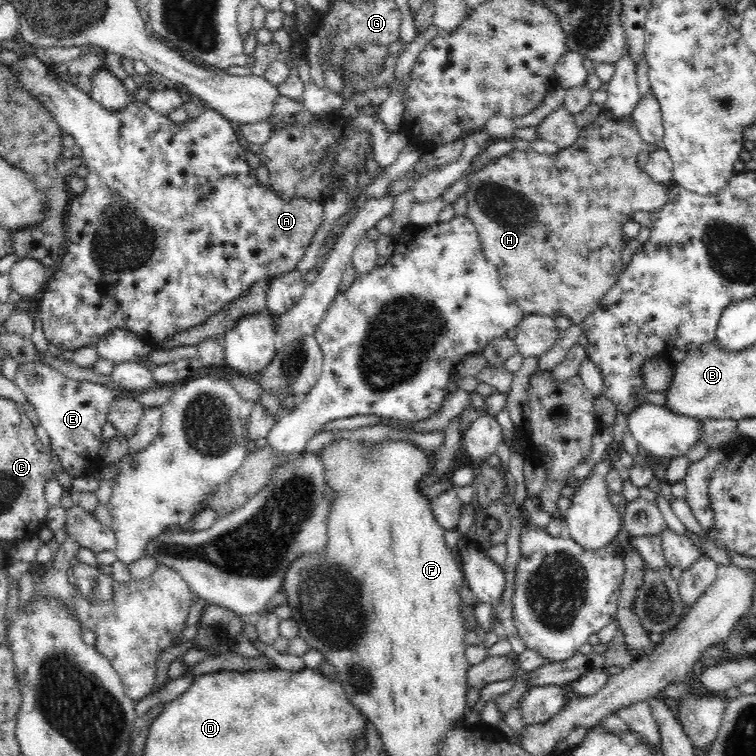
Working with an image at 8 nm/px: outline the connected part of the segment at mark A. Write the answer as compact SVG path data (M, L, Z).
M23 54L23 57L11 64L11 68L24 90L34 95L52 113L64 134L72 136L76 144L81 146L81 156L88 168L84 192L80 196L72 197L67 204L65 236L70 241L68 251L62 253L61 259L49 273L50 277L39 303L39 316L45 337L58 349L75 351L83 346L95 346L101 338L116 328L129 330L132 334L137 334L147 346L154 346L156 342L163 342L176 333L204 324L208 318L230 306L236 298L242 298L256 282L271 282L274 278L280 278L282 274L292 272L312 243L315 231L324 220L324 204L300 197L286 201L280 197L280 193L272 191L270 184L258 183L256 169L251 168L246 162L247 147L239 135L237 126L218 111L205 107L195 119L189 118L179 124L170 120L168 116L154 112L144 102L132 101L122 110L106 110L87 93L60 79L56 72L36 55Z

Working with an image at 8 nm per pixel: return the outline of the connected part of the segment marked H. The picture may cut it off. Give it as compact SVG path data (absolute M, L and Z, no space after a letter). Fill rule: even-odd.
M603 109L599 122L593 122L580 129L576 142L571 147L559 149L554 154L538 154L532 149L526 151L514 150L492 160L483 168L475 171L468 176L468 189L464 196L468 201L466 217L468 217L478 230L478 237L481 243L481 249L487 261L498 269L498 276L501 285L506 289L510 298L524 311L525 315L541 314L542 316L554 317L566 316L572 324L581 325L584 318L592 314L597 306L600 306L601 298L611 289L616 282L618 275L623 270L620 252L624 250L624 234L622 226L631 217L631 213L643 211L652 212L660 210L668 202L670 191L658 182L654 182L649 174L638 167L638 153L644 148L644 142L636 128L635 122L628 118L617 122L611 118Z

